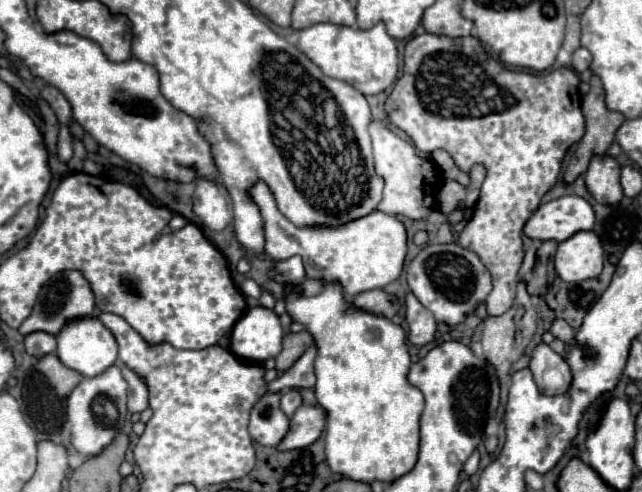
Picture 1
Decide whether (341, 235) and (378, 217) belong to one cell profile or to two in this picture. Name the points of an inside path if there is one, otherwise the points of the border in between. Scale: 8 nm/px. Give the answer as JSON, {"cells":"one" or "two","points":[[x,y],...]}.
{"cells":"one","points":[[365,233]]}

